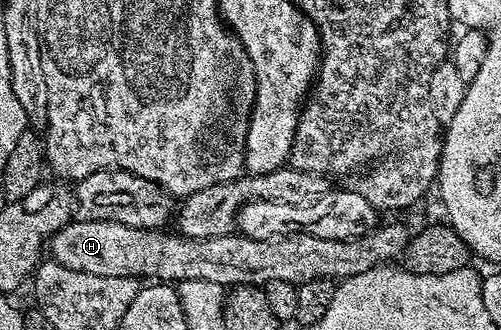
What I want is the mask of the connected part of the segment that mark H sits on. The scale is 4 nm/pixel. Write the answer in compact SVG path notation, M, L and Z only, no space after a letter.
M74 219L56 230L49 238L48 251L51 258L60 265L71 270L86 271L87 274L102 275L103 277L154 275L155 280L164 283L179 283L190 279L200 278L214 282L221 287L235 287L247 284L258 277L259 282L267 283L272 279L282 279L301 285L306 282L321 279L343 279L353 277L380 266L389 264L403 254L411 237L411 230L402 223L377 224L360 237L344 238L342 240L322 239L303 231L296 233L273 233L269 237L247 237L241 233L231 233L224 236L208 238L188 237L178 231L166 233L164 229L142 229L136 226L124 225L110 220L83 221Z

